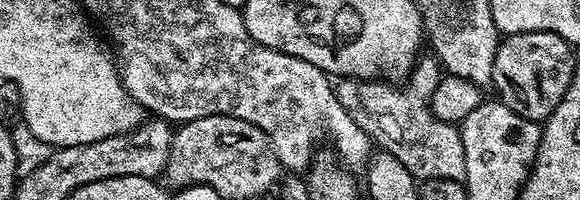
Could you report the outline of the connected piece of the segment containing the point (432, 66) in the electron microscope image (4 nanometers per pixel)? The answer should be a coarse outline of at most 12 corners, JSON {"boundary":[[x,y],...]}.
{"boundary":[[422,57],[401,85],[345,76],[339,104],[416,179],[465,164],[433,115],[443,71]]}

